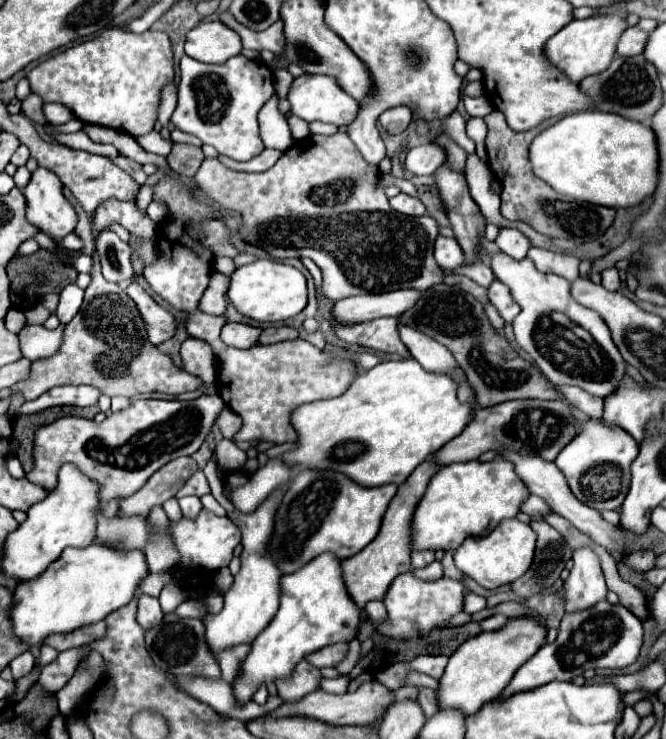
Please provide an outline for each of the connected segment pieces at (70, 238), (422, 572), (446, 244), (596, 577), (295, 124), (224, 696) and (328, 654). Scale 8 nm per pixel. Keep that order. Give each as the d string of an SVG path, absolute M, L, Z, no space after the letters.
M70 233L64 239L58 239L58 247L64 247L68 251L80 251L82 249L82 239L76 233Z
M436 559L434 563L430 563L430 565L426 565L426 567L418 569L418 571L414 571L414 569L412 569L412 573L414 573L416 577L420 577L420 579L428 579L428 581L434 581L434 579L442 577L442 563Z
M438 235L436 245L434 245L434 259L440 267L456 269L456 267L464 265L464 251L456 243L456 239L448 239L448 237Z
M578 549L572 557L574 567L564 581L566 613L576 613L594 607L606 599L608 587L600 573L600 561L592 549Z
M292 117L292 119L288 119L288 123L290 123L290 131L292 131L294 139L304 139L310 135L308 123L304 123L300 117Z
M176 677L180 689L184 689L186 693L192 693L192 697L196 697L202 703L208 703L210 707L214 707L218 713L240 719L240 721L250 721L256 717L262 717L274 709L278 709L282 705L282 697L274 695L268 699L266 705L258 705L254 701L248 701L244 705L240 705L234 697L232 687L224 681L224 679L204 679L204 677Z
M326 645L324 649L318 649L306 657L306 661L318 669L322 667L336 667L346 657L348 645Z

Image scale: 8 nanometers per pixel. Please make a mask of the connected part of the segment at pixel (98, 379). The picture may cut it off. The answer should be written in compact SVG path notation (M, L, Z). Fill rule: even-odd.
M96 255L90 277L92 281L86 289L82 309L64 329L64 343L72 343L70 351L68 347L64 349L62 343L60 351L52 357L34 361L30 379L16 383L12 387L12 395L22 393L26 399L36 399L58 385L92 385L108 397L134 397L150 391L178 395L200 389L200 379L176 367L168 355L160 353L152 343L148 343L144 321L134 301L116 283L108 283L102 277Z

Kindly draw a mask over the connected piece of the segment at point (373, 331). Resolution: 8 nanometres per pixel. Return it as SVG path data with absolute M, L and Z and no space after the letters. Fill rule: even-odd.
M316 289L318 295L318 303L320 303L320 313L324 319L330 321L330 325L334 327L336 335L346 341L346 343L356 343L362 347L370 347L382 353L392 353L392 355L400 355L400 357L410 357L408 349L404 349L404 343L400 341L396 327L398 327L398 319L396 317L380 317L374 321L364 321L364 323L354 323L354 325L342 325L332 317L332 301L328 297L322 295L320 289Z

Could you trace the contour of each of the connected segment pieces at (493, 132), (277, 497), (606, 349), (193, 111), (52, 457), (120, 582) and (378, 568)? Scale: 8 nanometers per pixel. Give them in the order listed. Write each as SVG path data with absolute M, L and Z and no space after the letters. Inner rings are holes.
M492 111L484 119L488 123L488 137L486 137L488 167L490 167L490 171L494 173L494 177L502 185L500 213L502 213L504 219L508 219L508 221L524 221L526 225L530 225L532 229L536 229L538 233L542 233L546 237L568 239L568 241L574 241L574 243L592 241L592 239L600 237L612 225L616 209L600 207L600 205L588 205L588 203L576 201L572 197L564 197L564 195L556 193L550 185L540 181L532 173L532 167L530 167L530 161L528 161L528 147L530 147L532 139L542 129L550 127L552 123L556 123L558 117L552 119L552 121L544 121L544 125L540 125L536 129L530 129L526 133L512 131L500 111Z
M284 483L282 487L278 487L252 513L242 513L238 509L228 513L228 517L238 525L238 529L242 533L242 555L240 555L242 567L240 567L238 575L234 577L232 587L224 593L224 609L218 615L204 617L206 641L214 653L218 653L226 647L238 645L238 643L252 643L258 637L260 629L264 629L264 625L268 625L268 621L272 621L272 617L278 611L282 571L272 561L272 557L268 557L266 547L274 533L272 529L274 529L274 517L276 517L278 505L284 497L284 491L288 491L288 487L290 487L290 483Z
M498 253L492 257L492 271L500 281L504 281L504 285L508 285L512 289L514 301L522 307L520 315L512 321L516 343L532 357L532 361L542 369L542 373L550 379L550 383L574 385L596 397L608 397L618 389L618 385L626 377L626 361L622 359L618 347L612 341L608 325L604 325L604 321L598 317L598 313L592 313L590 309L580 307L572 299L568 281L564 281L558 275L544 275L532 265L532 261L528 261L528 259L516 261L504 253Z
M184 55L180 59L178 107L172 115L172 123L182 131L200 137L202 143L214 145L222 155L228 155L236 161L250 161L264 149L256 115L268 97L272 97L272 93L274 73L262 61L252 61L244 55L236 55L222 65L208 65ZM222 81L228 95L222 93Z
M202 395L194 401L136 399L130 407L108 415L102 423L82 417L62 417L50 425L38 427L34 437L34 469L26 473L26 479L50 491L56 487L58 469L64 463L74 463L82 473L102 483L102 503L128 497L172 459L196 453L220 409L224 409L224 401L218 395Z
M100 541L82 549L68 547L62 557L40 575L40 579L24 581L16 587L10 613L14 633L30 645L37 664L44 637L52 633L68 633L80 625L102 621L108 613L136 597L136 589L148 573L146 555L138 549L118 549Z
M434 461L420 463L418 469L412 471L412 475L398 487L398 493L394 495L394 499L392 499L392 503L390 503L390 507L388 507L388 511L382 519L382 527L380 527L380 533L376 535L376 539L370 545L366 545L366 549L356 553L354 557L344 559L344 563L342 563L344 581L346 581L346 587L348 587L348 593L352 595L352 599L356 601L356 605L360 609L364 609L364 605L372 599L382 599L386 595L386 589L394 581L394 577L412 569L410 567L412 515L414 515L416 505L420 503L422 495L426 493L428 481L432 479L434 473L438 473Z

